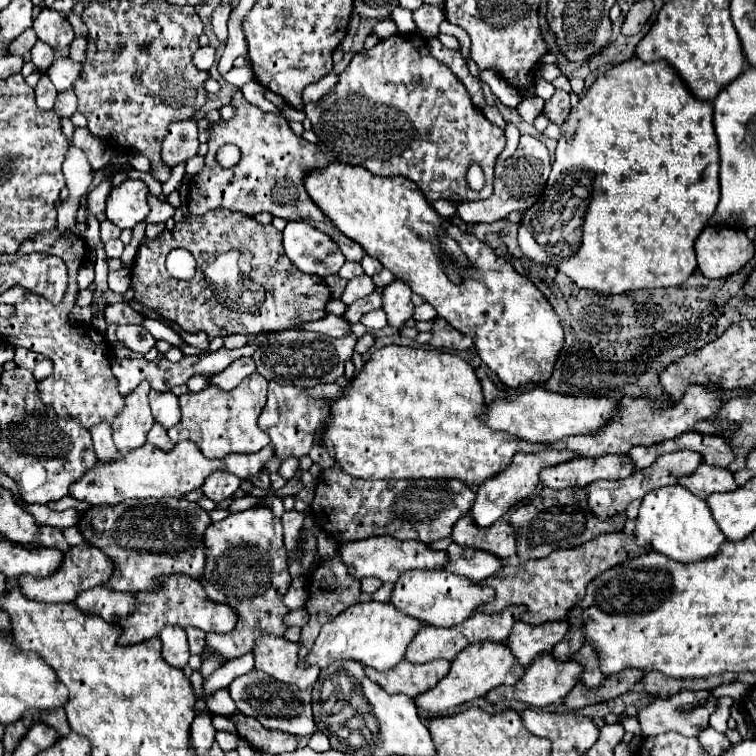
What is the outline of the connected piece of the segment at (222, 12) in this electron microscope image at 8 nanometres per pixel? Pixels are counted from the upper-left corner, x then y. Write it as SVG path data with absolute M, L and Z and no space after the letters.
M219 3L219 7L211 13L211 25L213 25L213 33L219 39L221 45L227 43L227 19L231 13L231 3Z

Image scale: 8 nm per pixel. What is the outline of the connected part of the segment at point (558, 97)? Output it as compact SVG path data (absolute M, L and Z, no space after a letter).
M555 91L553 97L545 101L545 107L543 107L545 117L557 125L563 125L569 111L571 111L571 95L567 91Z

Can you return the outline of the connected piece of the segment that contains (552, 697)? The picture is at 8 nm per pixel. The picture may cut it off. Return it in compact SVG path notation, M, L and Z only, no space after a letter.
M541 653L523 673L521 681L517 681L511 687L497 687L493 691L489 691L485 695L487 703L491 705L499 705L503 701L519 701L525 705L533 705L533 707L547 707L551 703L559 703L579 681L581 675L581 665L573 663L573 661L557 661L553 659L549 653Z

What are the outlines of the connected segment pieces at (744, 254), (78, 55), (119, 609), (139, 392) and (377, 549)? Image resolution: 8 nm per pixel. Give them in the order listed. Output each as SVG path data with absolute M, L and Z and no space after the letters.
M707 225L695 239L697 267L707 279L721 279L737 273L755 253L753 241L743 229Z
M75 39L75 41L71 43L69 57L71 57L73 61L79 61L79 63L85 61L85 39Z
M107 587L87 589L85 593L77 595L73 603L77 609L85 611L85 615L97 615L105 621L113 621L113 617L125 617L135 609L135 597L129 593L117 593Z
M143 381L133 393L125 397L125 409L121 409L113 421L113 439L119 453L129 453L131 449L141 447L155 423L147 399L149 391L149 383Z
M369 537L365 541L347 541L339 545L339 557L347 565L347 571L355 579L377 577L381 581L395 583L403 571L413 569L439 569L445 565L445 551L433 551L421 541L397 541L395 537Z

